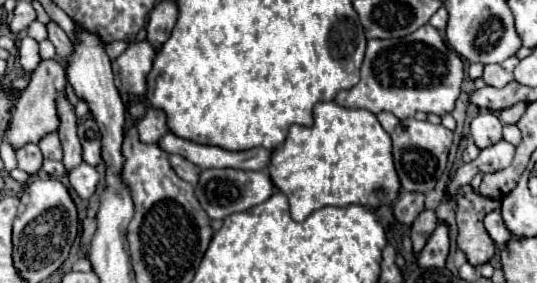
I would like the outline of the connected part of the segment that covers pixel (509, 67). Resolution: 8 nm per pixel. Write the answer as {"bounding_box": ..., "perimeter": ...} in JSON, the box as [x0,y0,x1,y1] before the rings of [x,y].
{"bounding_box":[482,56,518,88],"perimeter":[[[510,56],[508,60],[504,60],[500,64],[488,64],[488,66],[484,66],[484,76],[482,78],[484,78],[484,82],[488,86],[502,88],[502,86],[506,86],[508,82],[514,80],[512,70],[514,70],[516,64],[518,64],[518,58],[516,56]]]}

